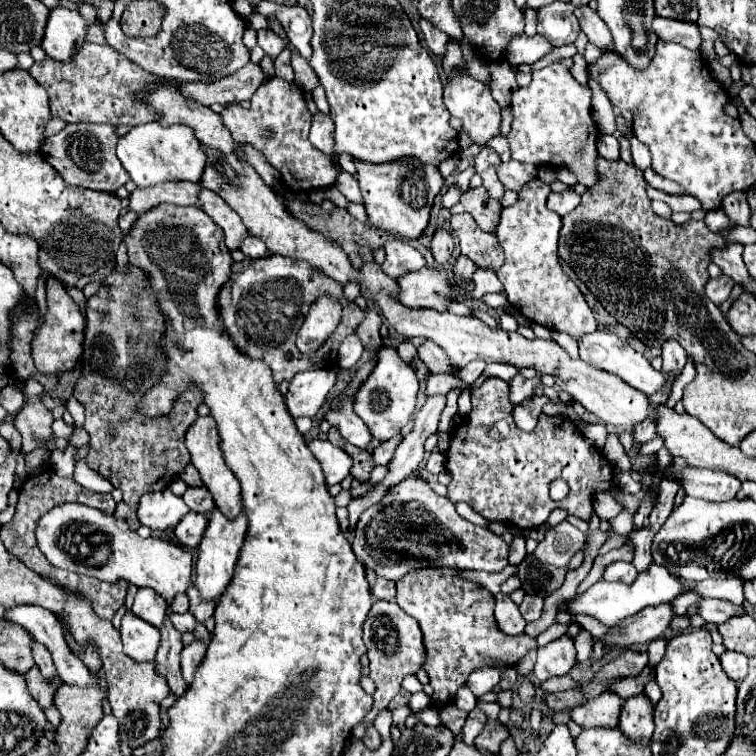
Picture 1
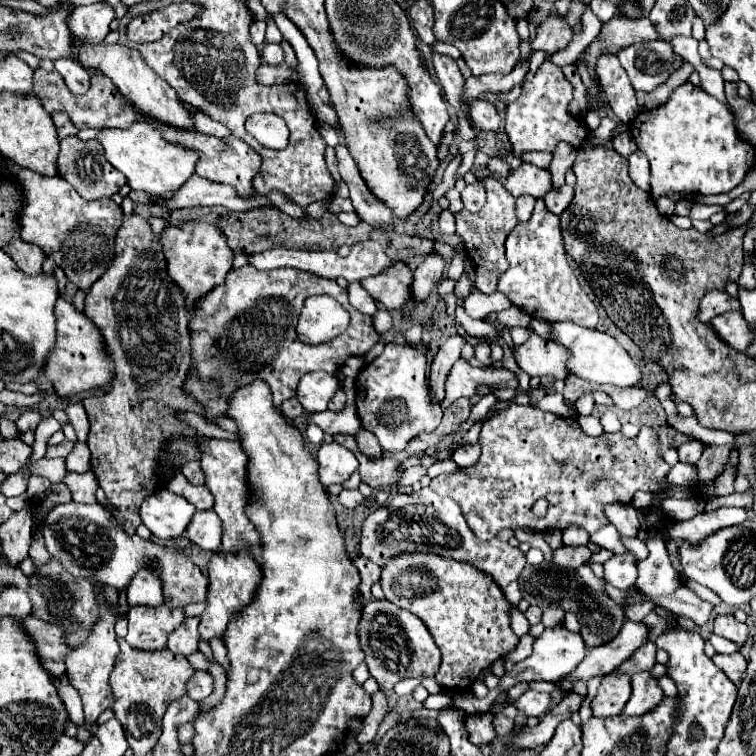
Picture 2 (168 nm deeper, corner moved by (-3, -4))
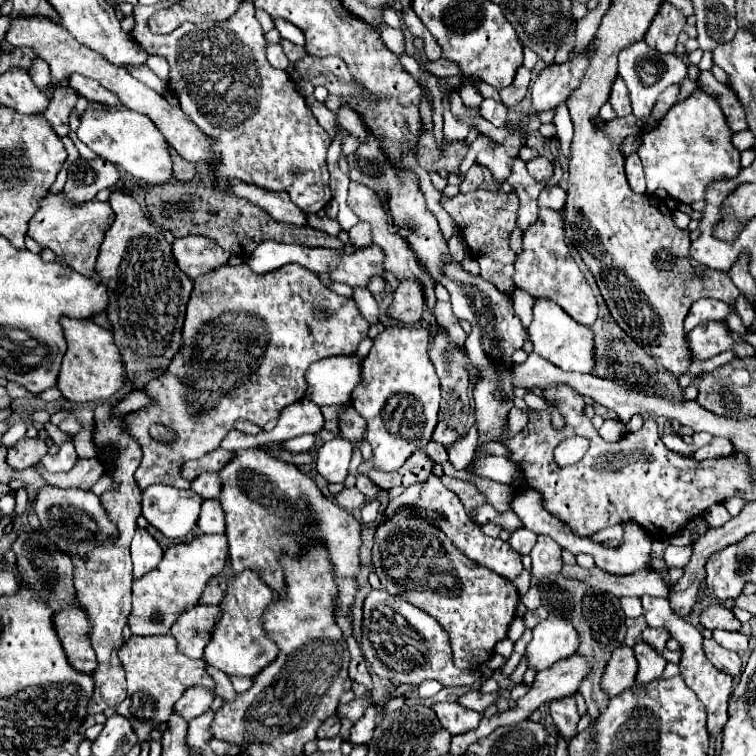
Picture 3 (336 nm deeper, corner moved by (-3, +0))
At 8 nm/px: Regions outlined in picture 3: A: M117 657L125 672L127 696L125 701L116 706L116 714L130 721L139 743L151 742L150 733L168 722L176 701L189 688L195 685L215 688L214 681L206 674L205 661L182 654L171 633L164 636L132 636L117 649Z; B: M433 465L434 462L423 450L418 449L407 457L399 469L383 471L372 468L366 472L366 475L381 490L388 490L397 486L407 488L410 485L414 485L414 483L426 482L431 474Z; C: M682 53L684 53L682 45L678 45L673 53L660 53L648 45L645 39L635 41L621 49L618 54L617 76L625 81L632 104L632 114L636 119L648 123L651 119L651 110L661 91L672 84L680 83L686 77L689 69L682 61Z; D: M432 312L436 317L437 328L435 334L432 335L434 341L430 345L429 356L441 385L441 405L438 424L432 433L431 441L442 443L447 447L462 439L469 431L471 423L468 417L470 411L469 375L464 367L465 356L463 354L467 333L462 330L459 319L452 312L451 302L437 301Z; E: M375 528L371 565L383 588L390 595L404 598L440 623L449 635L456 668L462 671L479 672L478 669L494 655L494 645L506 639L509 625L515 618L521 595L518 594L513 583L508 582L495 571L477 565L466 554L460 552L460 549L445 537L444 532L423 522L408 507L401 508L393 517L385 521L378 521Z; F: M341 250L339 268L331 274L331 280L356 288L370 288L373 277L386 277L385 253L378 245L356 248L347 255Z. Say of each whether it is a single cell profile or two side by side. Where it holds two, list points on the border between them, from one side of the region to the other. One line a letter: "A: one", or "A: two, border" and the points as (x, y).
A: one
B: one
C: one
D: two, border (437, 326), (446, 333), (448, 339), (453, 344), (463, 349)
E: one
F: one

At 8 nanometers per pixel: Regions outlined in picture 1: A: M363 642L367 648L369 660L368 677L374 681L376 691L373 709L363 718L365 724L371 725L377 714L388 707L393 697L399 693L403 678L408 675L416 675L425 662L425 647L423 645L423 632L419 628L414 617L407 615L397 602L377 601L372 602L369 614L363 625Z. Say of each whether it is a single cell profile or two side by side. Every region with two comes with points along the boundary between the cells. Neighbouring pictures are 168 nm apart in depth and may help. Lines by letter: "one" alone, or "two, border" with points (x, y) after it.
A: one

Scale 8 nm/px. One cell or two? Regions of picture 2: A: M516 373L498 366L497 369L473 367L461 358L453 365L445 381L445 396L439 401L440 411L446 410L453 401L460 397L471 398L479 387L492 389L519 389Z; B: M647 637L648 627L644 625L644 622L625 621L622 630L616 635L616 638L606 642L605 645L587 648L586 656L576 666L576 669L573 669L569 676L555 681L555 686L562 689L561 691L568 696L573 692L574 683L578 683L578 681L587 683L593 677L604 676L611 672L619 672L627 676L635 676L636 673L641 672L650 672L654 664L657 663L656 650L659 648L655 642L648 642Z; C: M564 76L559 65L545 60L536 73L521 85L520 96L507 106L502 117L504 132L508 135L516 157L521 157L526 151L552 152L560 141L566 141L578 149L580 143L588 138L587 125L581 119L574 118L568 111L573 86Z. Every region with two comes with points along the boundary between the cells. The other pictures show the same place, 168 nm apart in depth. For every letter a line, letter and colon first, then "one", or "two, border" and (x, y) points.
A: one
B: two, border (647, 643), (641, 644), (615, 671)
C: one

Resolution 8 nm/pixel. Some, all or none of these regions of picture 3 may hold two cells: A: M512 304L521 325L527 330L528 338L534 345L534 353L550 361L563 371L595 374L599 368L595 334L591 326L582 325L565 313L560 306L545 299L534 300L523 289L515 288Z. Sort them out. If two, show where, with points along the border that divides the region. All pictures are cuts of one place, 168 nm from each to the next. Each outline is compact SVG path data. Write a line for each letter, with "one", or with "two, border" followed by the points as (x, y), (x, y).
A: two, border (534, 300), (532, 318), (527, 329)

